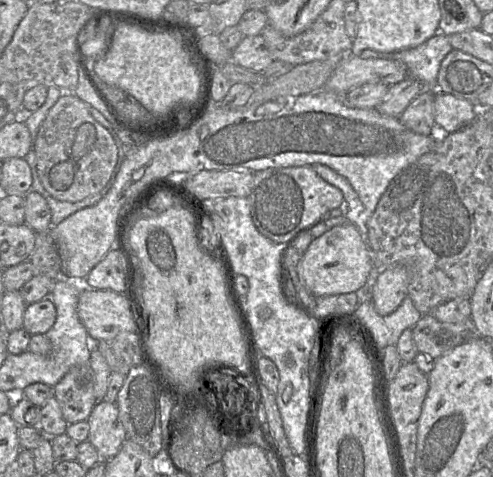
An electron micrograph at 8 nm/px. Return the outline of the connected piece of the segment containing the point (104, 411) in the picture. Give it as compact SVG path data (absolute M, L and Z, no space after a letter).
M97 402L87 421L88 441L96 448L101 460L110 460L119 452L126 440L126 432L119 420L116 402Z

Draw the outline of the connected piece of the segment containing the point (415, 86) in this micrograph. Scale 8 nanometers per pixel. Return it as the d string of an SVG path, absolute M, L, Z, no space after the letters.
M406 78L402 82L389 86L385 98L375 108L383 115L399 118L424 89L426 87L420 81Z

